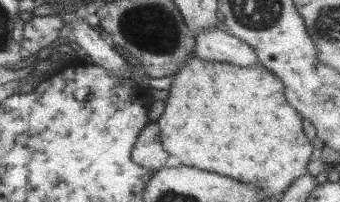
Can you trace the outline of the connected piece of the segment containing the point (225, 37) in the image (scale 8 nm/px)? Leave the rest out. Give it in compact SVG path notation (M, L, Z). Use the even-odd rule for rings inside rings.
M222 26L206 28L195 35L195 56L204 60L214 60L240 67L252 66L260 62L252 47L237 37L230 35Z

